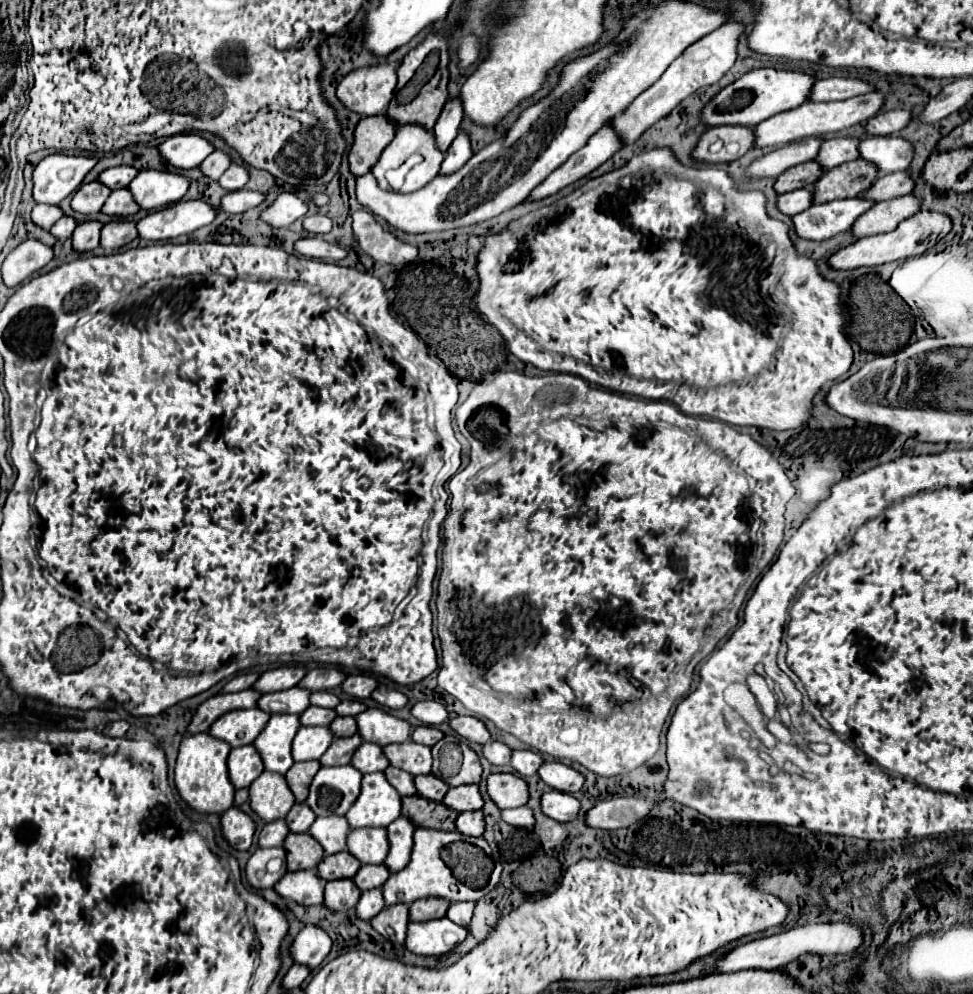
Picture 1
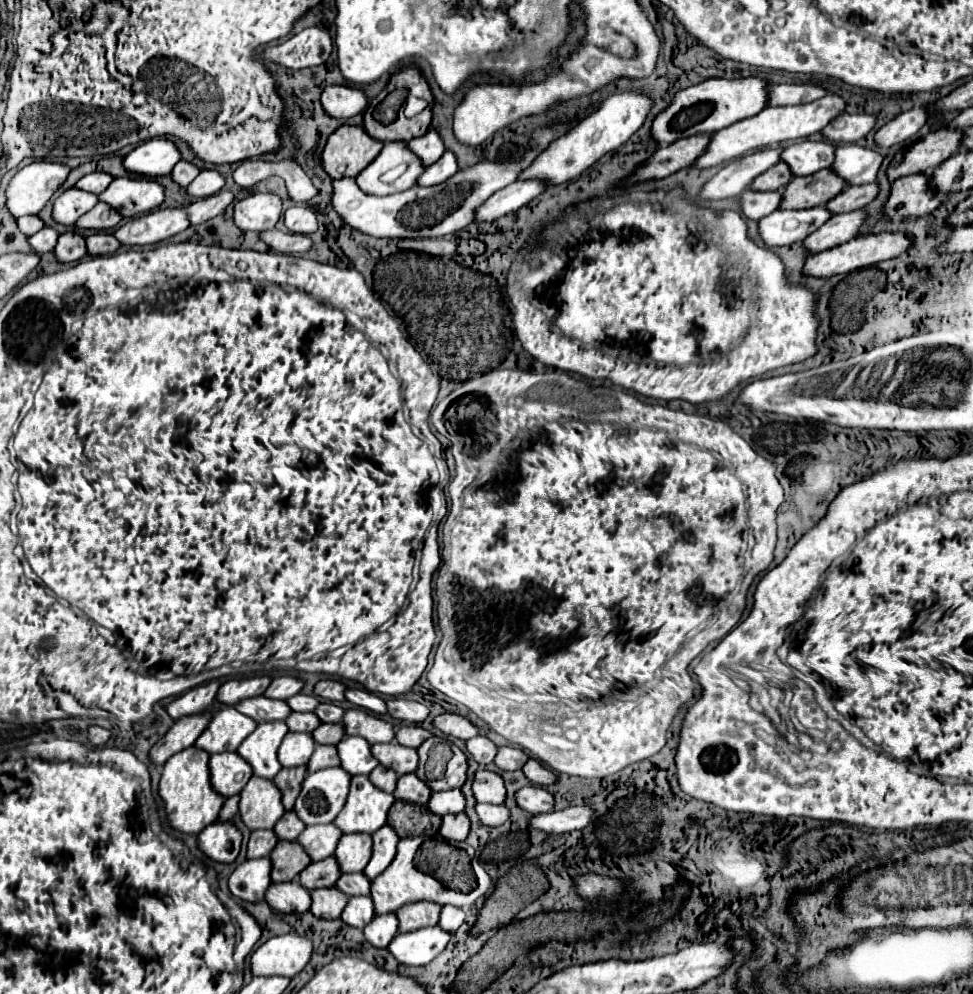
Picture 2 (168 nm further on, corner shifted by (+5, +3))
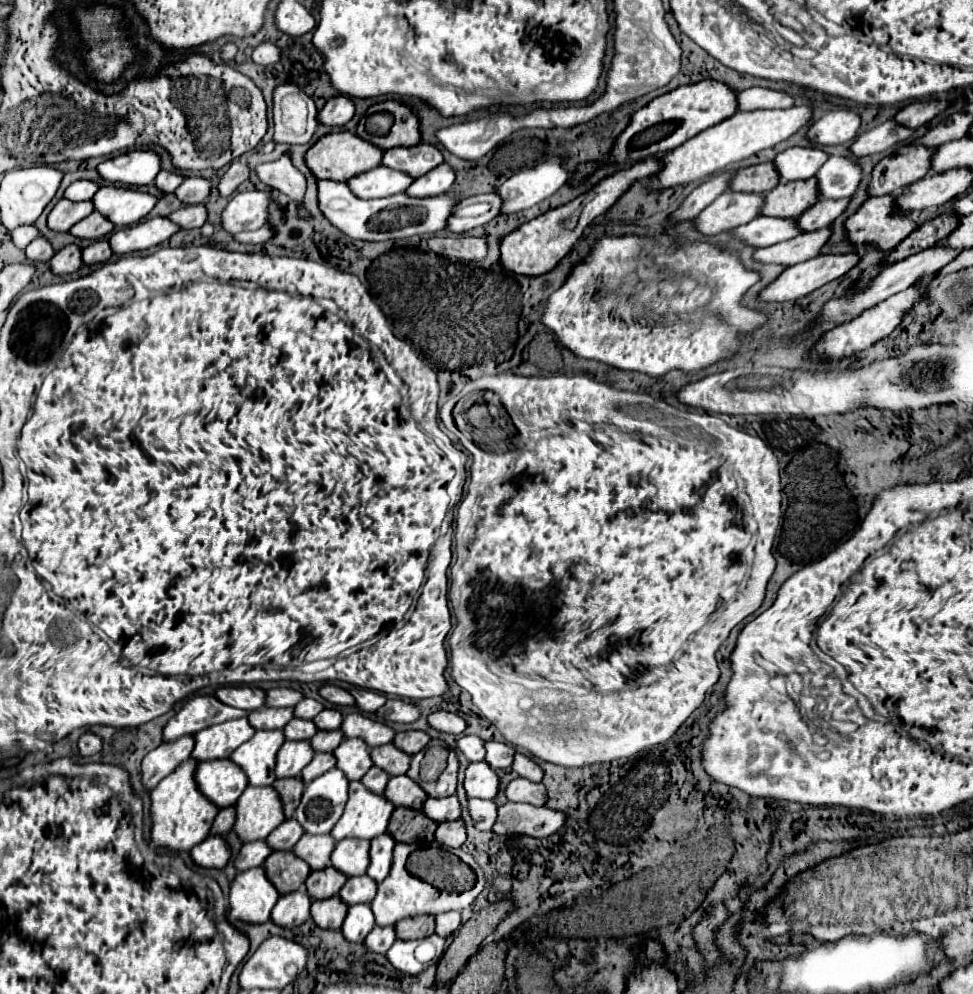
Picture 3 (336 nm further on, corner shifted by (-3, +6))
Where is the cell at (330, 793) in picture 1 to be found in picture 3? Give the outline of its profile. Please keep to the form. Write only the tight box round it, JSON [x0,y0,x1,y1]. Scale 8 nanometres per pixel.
[294,767,348,835]

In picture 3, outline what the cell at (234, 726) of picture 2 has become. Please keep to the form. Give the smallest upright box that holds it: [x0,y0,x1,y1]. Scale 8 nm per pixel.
[194,719,254,761]

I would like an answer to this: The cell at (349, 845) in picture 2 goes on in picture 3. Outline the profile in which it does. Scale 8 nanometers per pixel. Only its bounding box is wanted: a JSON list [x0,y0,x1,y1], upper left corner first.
[330,839,370,877]

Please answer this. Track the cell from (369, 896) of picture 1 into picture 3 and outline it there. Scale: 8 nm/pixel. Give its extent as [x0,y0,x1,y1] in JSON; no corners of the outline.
[342,905,374,943]

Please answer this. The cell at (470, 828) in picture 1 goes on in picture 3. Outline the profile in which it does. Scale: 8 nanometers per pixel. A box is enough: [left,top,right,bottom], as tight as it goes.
[434,821,466,851]

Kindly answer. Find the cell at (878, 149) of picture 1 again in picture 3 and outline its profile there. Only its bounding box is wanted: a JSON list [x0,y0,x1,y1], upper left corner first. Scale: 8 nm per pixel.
[814,157,862,199]

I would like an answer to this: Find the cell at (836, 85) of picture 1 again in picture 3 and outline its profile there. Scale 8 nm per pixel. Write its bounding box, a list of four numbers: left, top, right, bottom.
[736,87,794,111]

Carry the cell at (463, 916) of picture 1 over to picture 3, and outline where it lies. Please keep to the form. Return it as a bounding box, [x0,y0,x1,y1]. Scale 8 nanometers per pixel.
[436,911,460,937]

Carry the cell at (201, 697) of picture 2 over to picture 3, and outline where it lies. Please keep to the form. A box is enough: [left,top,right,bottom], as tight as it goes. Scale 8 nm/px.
[162,695,248,743]

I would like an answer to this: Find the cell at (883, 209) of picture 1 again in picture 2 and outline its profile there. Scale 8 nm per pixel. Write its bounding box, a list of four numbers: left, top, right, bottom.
[804,208,868,254]

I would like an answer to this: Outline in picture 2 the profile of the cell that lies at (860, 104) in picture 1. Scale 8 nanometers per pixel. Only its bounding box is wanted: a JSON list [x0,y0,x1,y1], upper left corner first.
[694,94,846,168]

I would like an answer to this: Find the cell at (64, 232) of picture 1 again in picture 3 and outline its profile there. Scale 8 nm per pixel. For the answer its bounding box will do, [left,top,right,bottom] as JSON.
[26,237,54,261]

